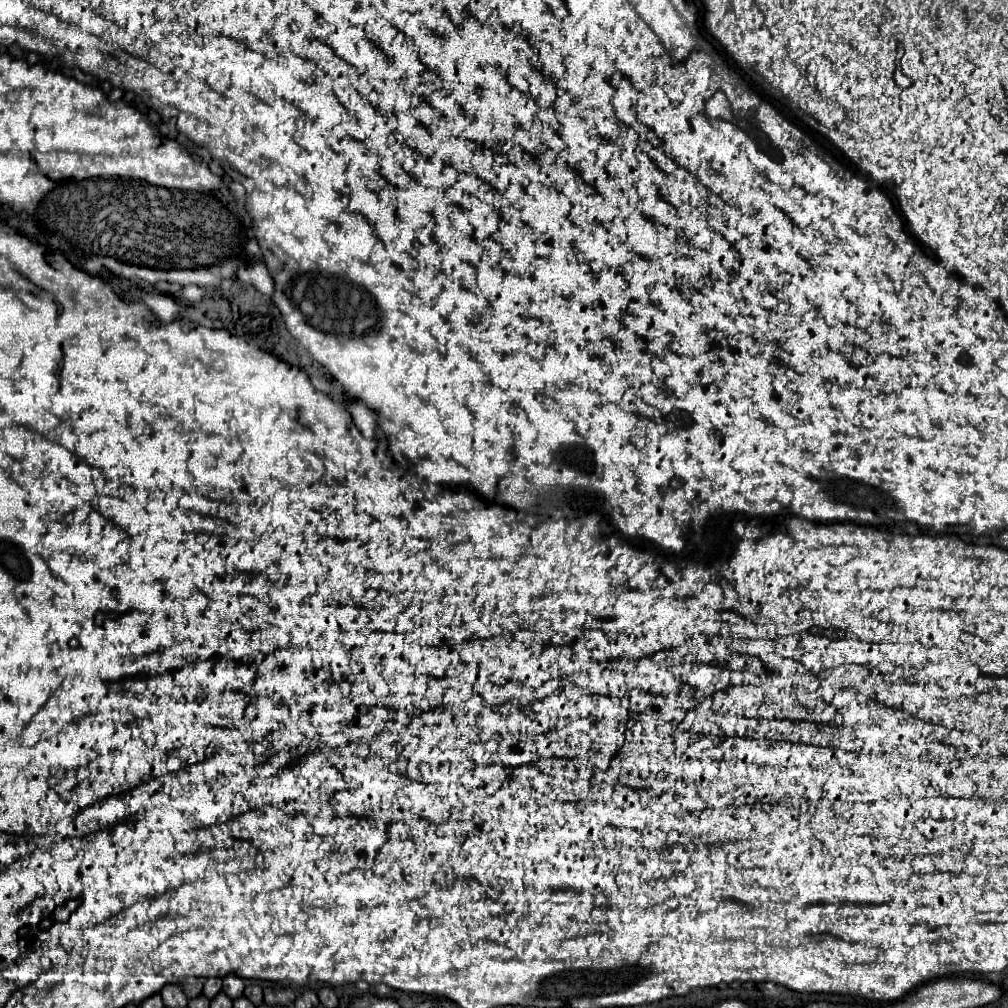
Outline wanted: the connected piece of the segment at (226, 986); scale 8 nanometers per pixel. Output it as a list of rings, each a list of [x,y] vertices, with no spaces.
[[[229,974],[229,976],[223,978],[223,992],[225,992],[231,1000],[241,998],[241,996],[243,996],[243,988],[245,988],[245,984],[243,984],[241,978],[237,978],[237,976],[233,976],[233,974]]]

